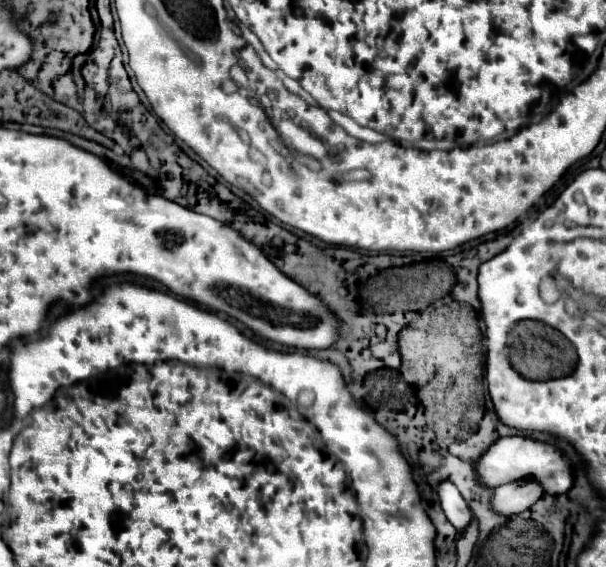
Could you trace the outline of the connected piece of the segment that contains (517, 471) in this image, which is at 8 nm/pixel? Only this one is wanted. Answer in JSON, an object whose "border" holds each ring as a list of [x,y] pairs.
{"border":[[[524,434],[504,436],[498,438],[478,460],[478,480],[484,486],[496,488],[514,478],[536,478],[544,486],[546,494],[564,494],[572,486],[572,468],[568,456],[550,444],[528,438]]]}

